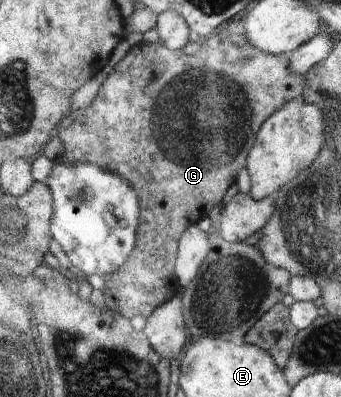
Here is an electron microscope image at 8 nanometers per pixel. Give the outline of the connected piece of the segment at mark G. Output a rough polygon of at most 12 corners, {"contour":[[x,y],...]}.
{"contour":[[241,18],[195,55],[142,41],[71,112],[142,200],[102,288],[147,319],[180,236],[302,97]]}

